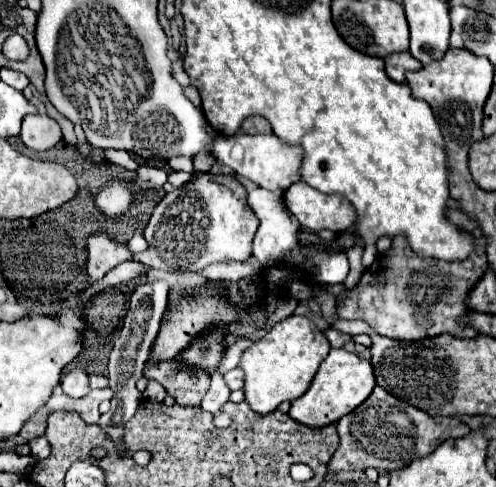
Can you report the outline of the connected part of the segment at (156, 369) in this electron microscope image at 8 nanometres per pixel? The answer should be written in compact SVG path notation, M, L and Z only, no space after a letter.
M167 360L167 362L155 364L155 366L147 366L147 368L145 368L145 378L157 380L159 384L163 384L163 388L167 390L167 394L173 396L179 406L199 406L203 394L205 394L207 388L209 388L209 374L207 374L207 372L183 368L177 360Z

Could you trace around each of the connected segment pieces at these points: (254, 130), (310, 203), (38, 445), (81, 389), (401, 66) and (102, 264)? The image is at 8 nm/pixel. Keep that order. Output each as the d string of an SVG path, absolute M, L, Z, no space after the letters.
M259 116L247 118L247 120L243 122L241 130L243 130L245 134L271 134L271 132L273 132L271 126L269 126L269 122L267 122L265 118L259 118Z
M295 182L285 194L283 200L287 208L297 216L303 228L311 230L349 230L355 224L353 206L339 198L323 192L315 192L315 188Z
M35 436L35 438L31 438L29 442L29 448L31 448L31 456L35 458L35 460L41 460L41 458L47 458L49 456L49 442L47 442L47 438L45 436Z
M71 370L69 374L63 376L61 380L61 386L63 386L63 392L69 396L69 398L83 398L89 394L89 380L87 380L87 374L83 370Z
M399 52L399 54L391 54L385 58L387 76L393 82L405 82L405 74L417 72L419 68L421 68L421 64L409 52Z
M93 234L87 238L87 274L89 282L101 280L111 268L117 264L131 260L131 252L125 248L125 244L111 240L107 234Z

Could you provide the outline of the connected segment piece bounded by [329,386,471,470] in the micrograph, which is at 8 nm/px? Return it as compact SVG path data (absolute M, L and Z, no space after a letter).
M375 386L371 396L351 414L337 422L339 448L329 460L329 470L367 470L367 468L405 468L417 458L429 456L449 438L463 438L471 430L457 418L431 418L427 412L409 406Z

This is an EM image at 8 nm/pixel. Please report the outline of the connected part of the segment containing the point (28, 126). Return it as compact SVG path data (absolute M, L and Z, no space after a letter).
M33 114L23 118L21 140L29 150L41 152L53 148L61 140L59 124L47 114Z

